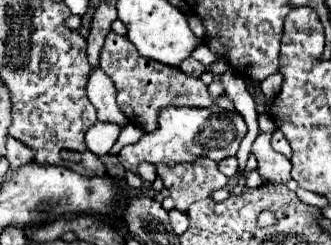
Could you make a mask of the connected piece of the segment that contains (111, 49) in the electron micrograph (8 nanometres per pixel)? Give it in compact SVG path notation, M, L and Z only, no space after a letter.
M110 32L106 36L106 42L102 46L100 54L100 68L112 78L116 90L118 90L118 106L128 118L130 124L142 128L144 132L154 132L158 128L158 114L164 106L212 106L220 104L232 112L236 112L234 104L220 96L220 98L210 98L206 84L200 78L186 76L180 68L174 66L164 66L160 62L148 62L148 58L140 58L136 54L136 48L128 42L128 38L118 36Z

